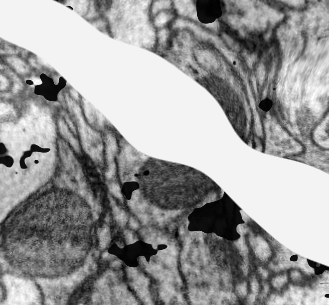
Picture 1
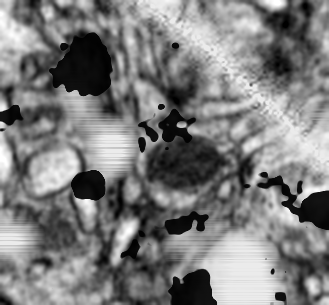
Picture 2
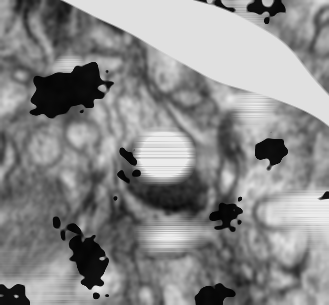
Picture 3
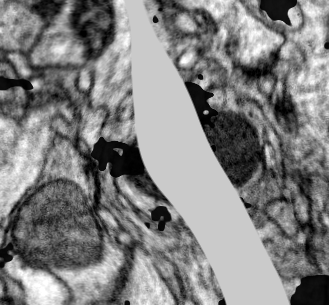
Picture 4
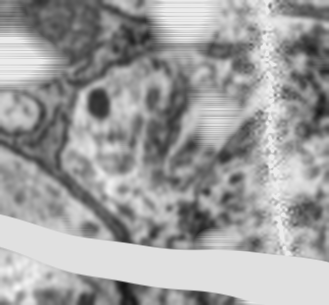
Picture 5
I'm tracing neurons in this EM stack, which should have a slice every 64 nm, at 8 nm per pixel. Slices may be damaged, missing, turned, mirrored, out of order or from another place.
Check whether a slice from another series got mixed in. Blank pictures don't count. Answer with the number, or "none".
5

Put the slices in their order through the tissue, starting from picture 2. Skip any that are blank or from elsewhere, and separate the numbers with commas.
2, 3, 4, 1

